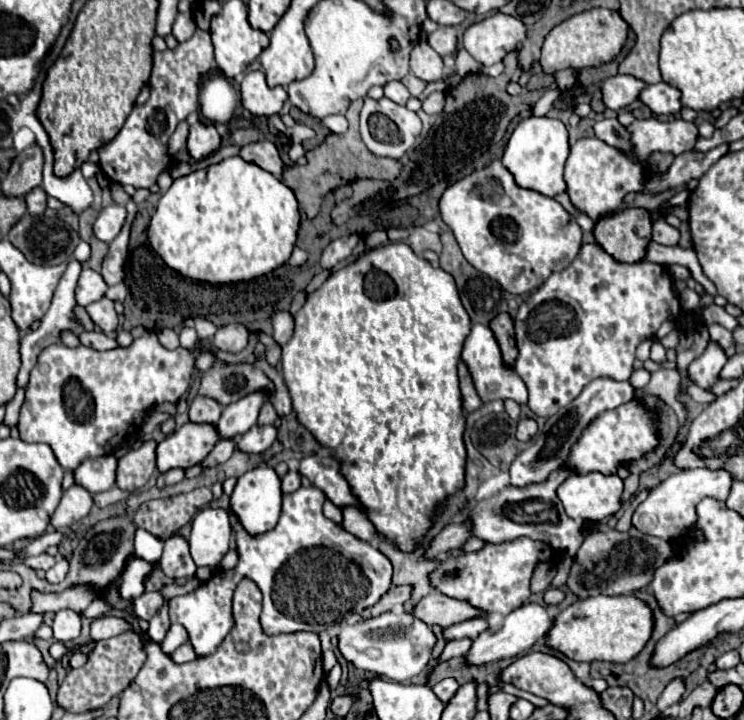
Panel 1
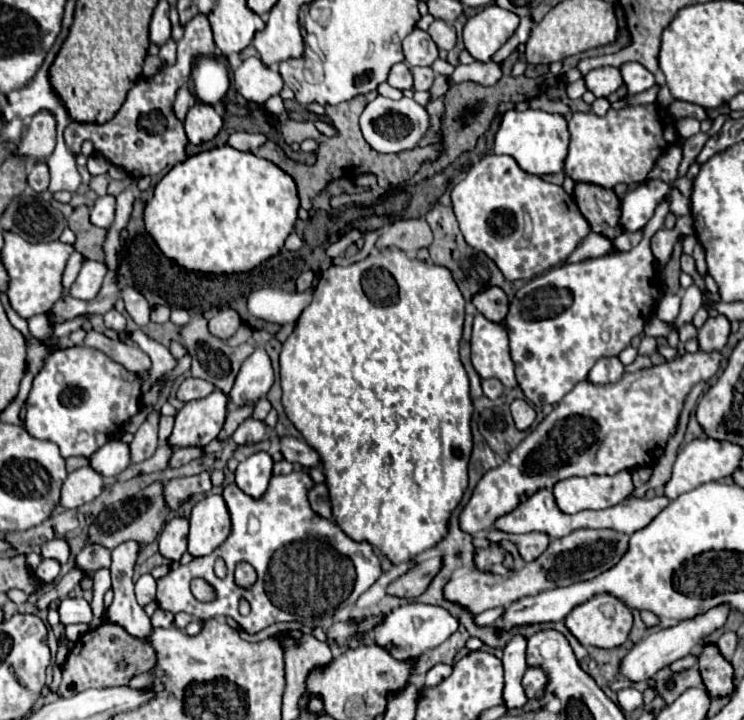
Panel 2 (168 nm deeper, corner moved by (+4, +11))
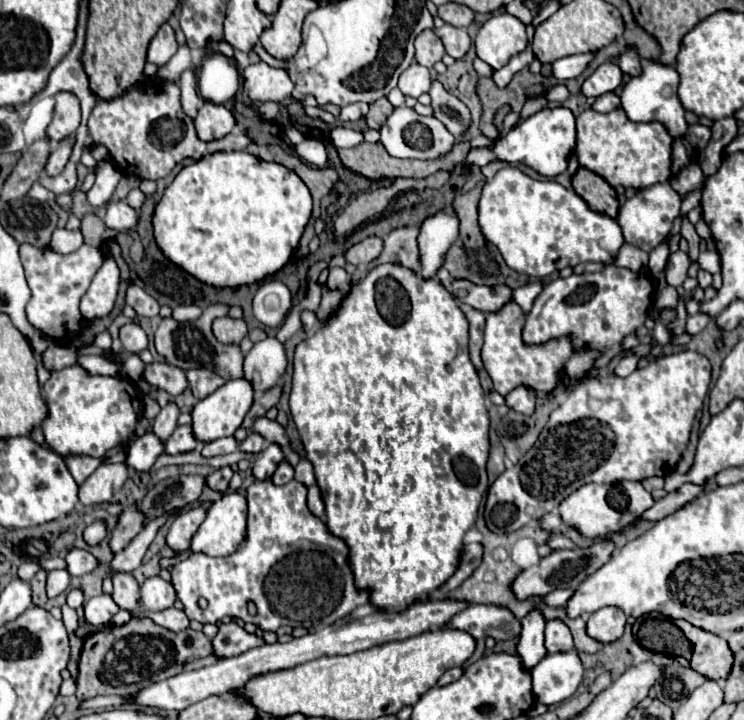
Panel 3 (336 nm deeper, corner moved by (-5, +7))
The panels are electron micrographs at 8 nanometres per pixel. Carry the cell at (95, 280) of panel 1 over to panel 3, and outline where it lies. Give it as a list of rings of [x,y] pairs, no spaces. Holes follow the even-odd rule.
[[[108,256],[102,268],[96,272],[88,292],[82,298],[82,304],[80,304],[82,316],[88,320],[108,316],[114,308],[118,288],[120,288],[120,270],[116,266],[116,260]]]

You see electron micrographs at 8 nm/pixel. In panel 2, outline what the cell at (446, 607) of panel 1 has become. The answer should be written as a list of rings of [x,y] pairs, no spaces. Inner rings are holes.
[[[575,530],[565,538],[551,540],[549,548],[533,562],[525,564],[521,570],[511,572],[477,572],[477,570],[457,570],[451,580],[443,588],[445,600],[467,608],[471,614],[481,614],[489,608],[507,608],[511,602],[521,600],[525,596],[535,596],[541,590],[553,590],[561,586],[571,586],[583,580],[593,580],[603,574],[607,568],[613,568],[627,552],[629,534],[615,530]],[[591,550],[591,560],[589,560]]]

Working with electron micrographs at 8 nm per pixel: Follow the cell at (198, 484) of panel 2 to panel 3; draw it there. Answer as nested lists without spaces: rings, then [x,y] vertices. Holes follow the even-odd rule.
[[[224,466],[212,474],[206,476],[206,484],[212,488],[212,490],[218,490],[218,492],[226,492],[228,490],[228,482],[232,478],[232,468],[230,466]]]

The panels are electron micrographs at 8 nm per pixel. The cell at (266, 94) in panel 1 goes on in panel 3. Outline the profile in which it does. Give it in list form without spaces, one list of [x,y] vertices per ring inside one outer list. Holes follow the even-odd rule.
[[[266,62],[250,64],[244,72],[244,90],[252,100],[282,102],[294,90],[294,84],[286,70],[272,68]]]

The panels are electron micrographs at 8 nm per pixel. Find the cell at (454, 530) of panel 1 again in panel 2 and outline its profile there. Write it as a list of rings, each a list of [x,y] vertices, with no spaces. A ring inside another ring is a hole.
[[[687,352],[661,366],[625,374],[613,384],[595,386],[579,382],[501,466],[489,470],[479,480],[459,516],[459,526],[467,534],[489,530],[523,496],[531,496],[539,488],[553,488],[557,480],[569,476],[617,474],[635,466],[653,466],[657,458],[647,458],[647,452],[655,452],[655,456],[663,452],[669,436],[675,432],[689,390],[697,382],[715,376],[719,366],[719,352]]]

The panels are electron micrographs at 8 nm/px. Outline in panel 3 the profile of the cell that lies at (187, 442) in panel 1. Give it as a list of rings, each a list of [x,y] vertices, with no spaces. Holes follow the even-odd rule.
[[[244,378],[228,380],[224,386],[220,386],[216,392],[212,392],[210,396],[206,396],[204,400],[200,400],[194,406],[194,412],[192,412],[194,436],[202,442],[212,442],[216,438],[232,436],[238,430],[238,426],[242,424],[246,412],[250,410],[252,396],[254,396],[254,388],[252,388],[252,384],[248,384],[248,380],[244,380]]]

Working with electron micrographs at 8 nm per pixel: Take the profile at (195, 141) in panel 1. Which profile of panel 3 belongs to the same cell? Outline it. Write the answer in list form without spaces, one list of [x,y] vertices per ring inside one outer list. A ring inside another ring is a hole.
[[[204,102],[202,108],[198,110],[198,116],[194,118],[198,138],[204,142],[224,138],[236,124],[232,112],[226,106],[214,104],[214,102]]]

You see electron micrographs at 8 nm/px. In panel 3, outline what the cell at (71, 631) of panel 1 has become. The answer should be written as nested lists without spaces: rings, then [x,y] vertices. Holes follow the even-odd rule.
[[[100,594],[100,596],[94,596],[90,598],[86,604],[84,604],[84,612],[86,612],[86,622],[100,628],[100,626],[106,626],[112,616],[118,612],[118,604],[112,600],[110,594]]]

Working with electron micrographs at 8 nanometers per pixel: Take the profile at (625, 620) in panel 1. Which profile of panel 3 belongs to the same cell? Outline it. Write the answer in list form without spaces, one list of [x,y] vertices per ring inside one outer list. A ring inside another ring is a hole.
[[[606,606],[594,612],[588,620],[588,634],[600,642],[614,642],[624,634],[626,616],[620,608]]]

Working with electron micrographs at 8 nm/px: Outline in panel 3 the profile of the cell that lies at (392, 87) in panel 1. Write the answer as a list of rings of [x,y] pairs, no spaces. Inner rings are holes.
[[[412,62],[402,74],[400,74],[400,80],[398,80],[398,88],[404,96],[412,96],[412,98],[418,98],[422,96],[424,92],[430,90],[430,70],[420,66],[418,62]]]

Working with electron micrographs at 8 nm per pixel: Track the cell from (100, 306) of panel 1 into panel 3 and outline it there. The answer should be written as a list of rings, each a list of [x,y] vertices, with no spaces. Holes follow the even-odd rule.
[[[126,324],[126,326],[122,326],[122,328],[120,328],[120,340],[122,340],[124,348],[126,348],[128,352],[134,352],[134,354],[138,354],[138,352],[142,352],[142,350],[148,348],[146,332],[144,332],[140,326],[136,326],[136,324]]]

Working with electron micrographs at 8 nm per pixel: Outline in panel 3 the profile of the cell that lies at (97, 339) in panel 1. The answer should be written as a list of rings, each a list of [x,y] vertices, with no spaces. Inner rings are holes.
[[[152,362],[152,364],[148,364],[142,378],[148,380],[150,384],[158,386],[160,390],[166,390],[172,396],[178,396],[184,390],[188,390],[186,374],[180,368],[174,368],[170,364],[166,364],[166,362],[162,362],[162,364]]]

